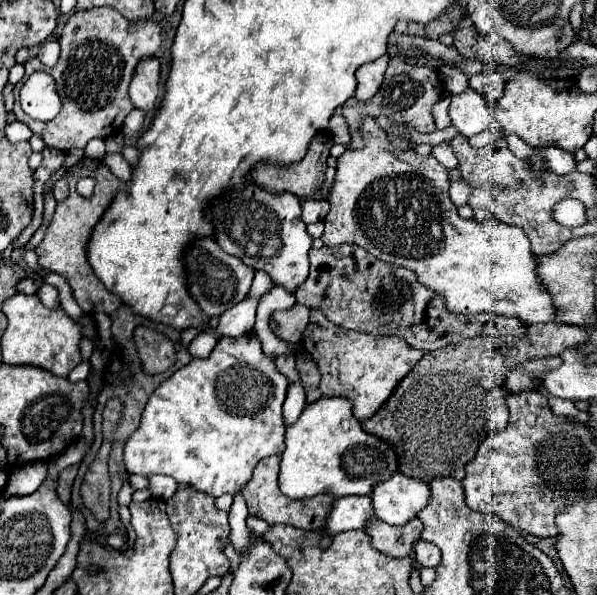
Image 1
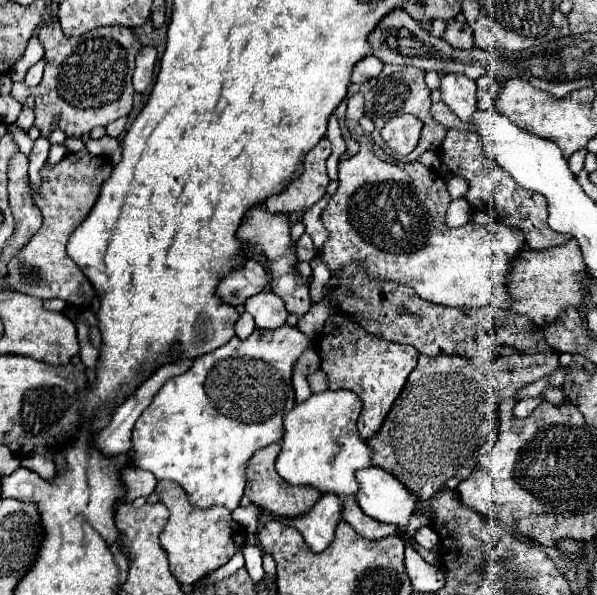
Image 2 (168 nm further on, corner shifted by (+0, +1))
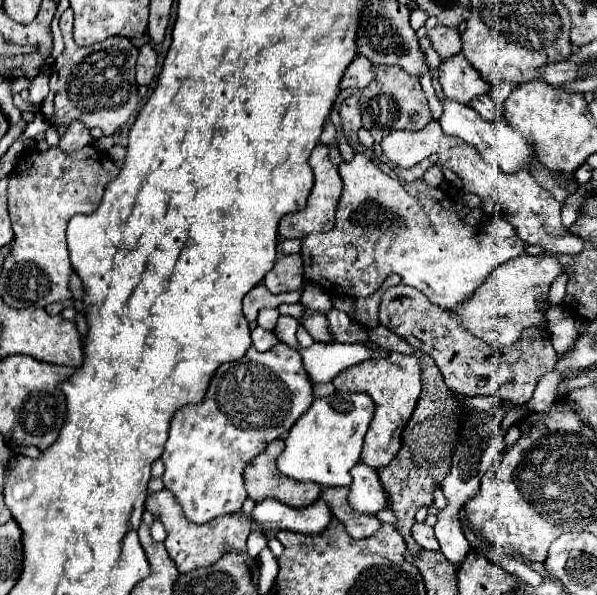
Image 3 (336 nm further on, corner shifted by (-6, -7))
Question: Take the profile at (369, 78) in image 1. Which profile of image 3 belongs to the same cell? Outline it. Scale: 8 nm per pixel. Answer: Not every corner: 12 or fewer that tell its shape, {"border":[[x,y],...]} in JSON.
{"border":[[357,56],[345,70],[341,88],[365,88],[375,64]]}

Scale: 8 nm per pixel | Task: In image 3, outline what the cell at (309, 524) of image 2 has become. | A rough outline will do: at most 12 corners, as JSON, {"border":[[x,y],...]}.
{"border":[[265,500],[251,516],[261,532],[323,534],[331,522],[325,500],[305,510]]}

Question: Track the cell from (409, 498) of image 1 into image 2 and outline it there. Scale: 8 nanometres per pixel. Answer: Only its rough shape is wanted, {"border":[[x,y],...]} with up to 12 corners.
{"border":[[363,468],[361,510],[407,528],[417,498],[383,468]]}

